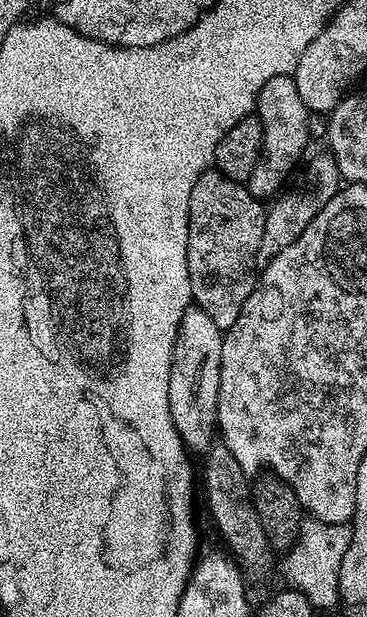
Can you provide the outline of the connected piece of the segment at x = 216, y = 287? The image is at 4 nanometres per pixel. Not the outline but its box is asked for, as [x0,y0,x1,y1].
[188,170,266,334]

